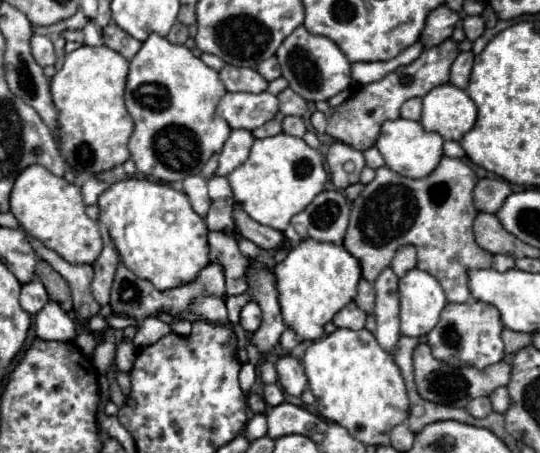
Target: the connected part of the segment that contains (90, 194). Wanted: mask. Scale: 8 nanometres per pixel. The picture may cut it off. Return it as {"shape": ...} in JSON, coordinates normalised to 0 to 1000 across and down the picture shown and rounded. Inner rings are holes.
{"shape":[[[163,393],[152,411],[148,411],[148,419],[152,419],[152,442],[156,442],[156,450],[178,450],[178,442],[181,442],[181,433],[193,424],[200,415],[200,406],[196,402],[189,402],[189,397],[181,397],[181,393]]]}

